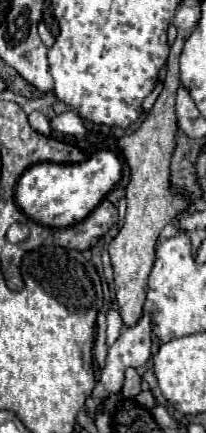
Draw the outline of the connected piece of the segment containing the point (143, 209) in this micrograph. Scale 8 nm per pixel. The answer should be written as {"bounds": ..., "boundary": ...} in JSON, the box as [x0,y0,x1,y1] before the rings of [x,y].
{"bounds":[109,30,189,328],"boundary":[[[179,30],[171,54],[167,60],[167,76],[165,76],[165,88],[159,94],[155,106],[143,120],[143,124],[137,128],[137,132],[119,138],[119,148],[131,168],[131,182],[127,186],[127,214],[125,224],[119,230],[119,234],[109,244],[111,264],[115,270],[115,290],[117,290],[117,304],[119,314],[123,318],[123,324],[127,328],[135,326],[141,320],[143,314],[143,302],[147,294],[147,278],[153,268],[155,260],[155,242],[159,232],[181,216],[181,212],[187,210],[189,200],[185,196],[177,196],[171,192],[171,180],[169,180],[169,162],[171,154],[177,146],[177,118],[175,118],[175,94],[179,88],[179,56],[185,44],[185,34]]]}

